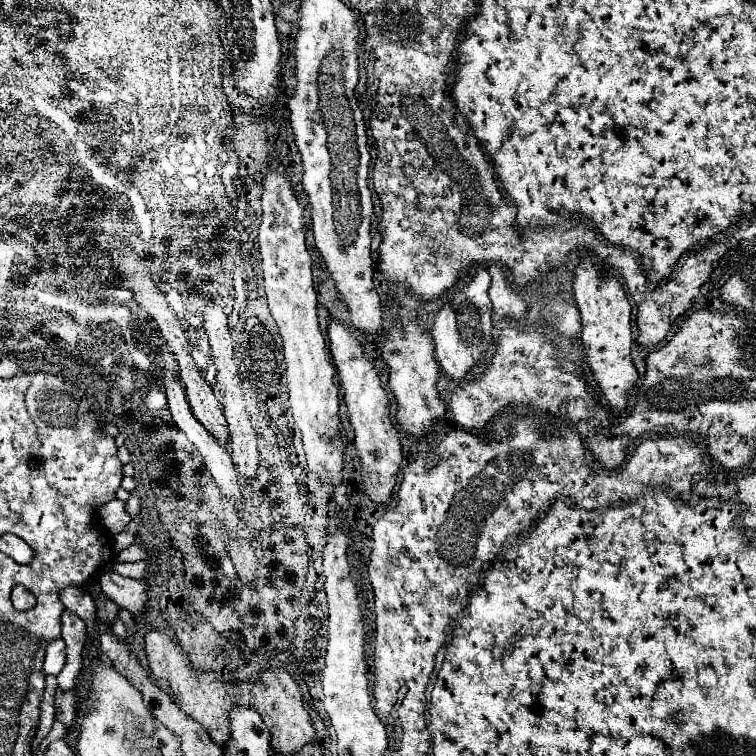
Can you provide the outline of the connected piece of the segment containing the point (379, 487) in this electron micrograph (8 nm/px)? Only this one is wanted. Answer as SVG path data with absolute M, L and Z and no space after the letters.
M334 320L328 328L330 334L330 352L334 358L334 364L340 374L340 386L344 390L344 402L348 408L348 420L354 428L354 446L362 464L362 488L364 494L380 506L386 506L392 502L392 490L396 484L396 476L402 464L402 448L398 432L390 420L390 400L382 388L382 382L378 378L378 372L374 366L366 360L364 346L360 340L346 332L346 328Z

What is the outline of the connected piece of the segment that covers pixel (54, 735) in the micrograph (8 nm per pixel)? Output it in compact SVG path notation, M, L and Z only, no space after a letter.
M54 720L54 726L52 726L52 730L50 730L50 734L40 742L40 748L42 748L42 752L46 754L46 746L52 742L52 740L58 740L58 738L64 738L64 734L66 734L66 728L64 728L64 724L60 722L60 720Z

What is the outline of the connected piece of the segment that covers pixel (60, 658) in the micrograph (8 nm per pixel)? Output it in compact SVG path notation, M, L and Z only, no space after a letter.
M58 638L58 640L50 642L46 648L46 660L44 660L44 666L48 668L46 674L56 676L62 670L64 662L66 662L66 644L62 638Z

